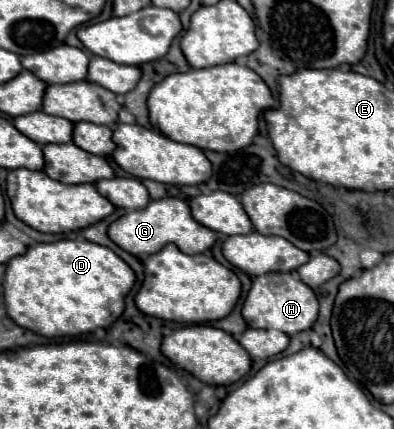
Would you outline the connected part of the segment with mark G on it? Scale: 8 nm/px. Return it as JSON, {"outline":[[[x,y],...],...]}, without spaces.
{"outline":[[[179,198],[151,200],[147,204],[147,208],[127,212],[121,218],[117,218],[115,222],[111,222],[107,234],[119,248],[123,248],[125,252],[129,252],[137,258],[155,254],[165,244],[175,244],[183,254],[201,254],[201,252],[209,250],[217,240],[217,234],[213,230],[209,230],[193,220],[189,206]]]}

